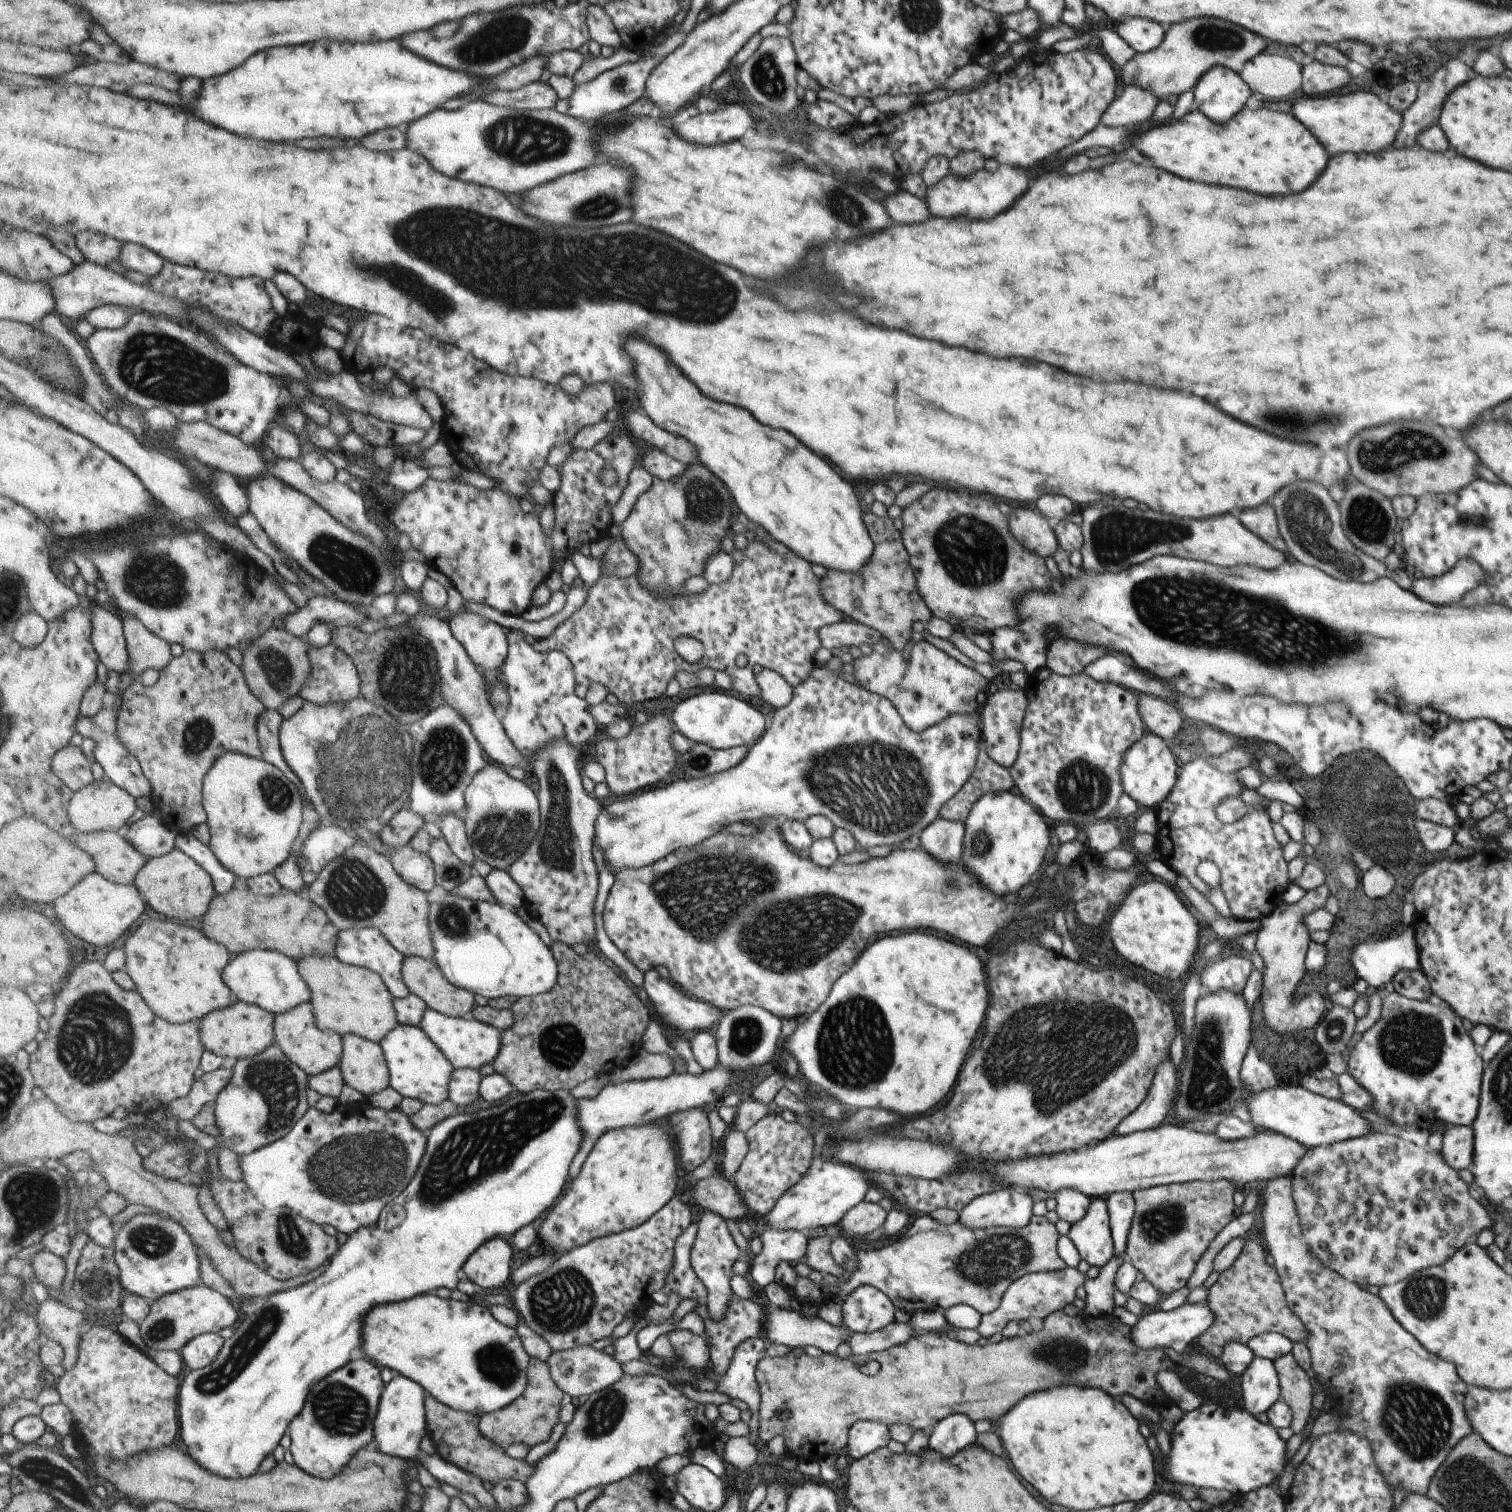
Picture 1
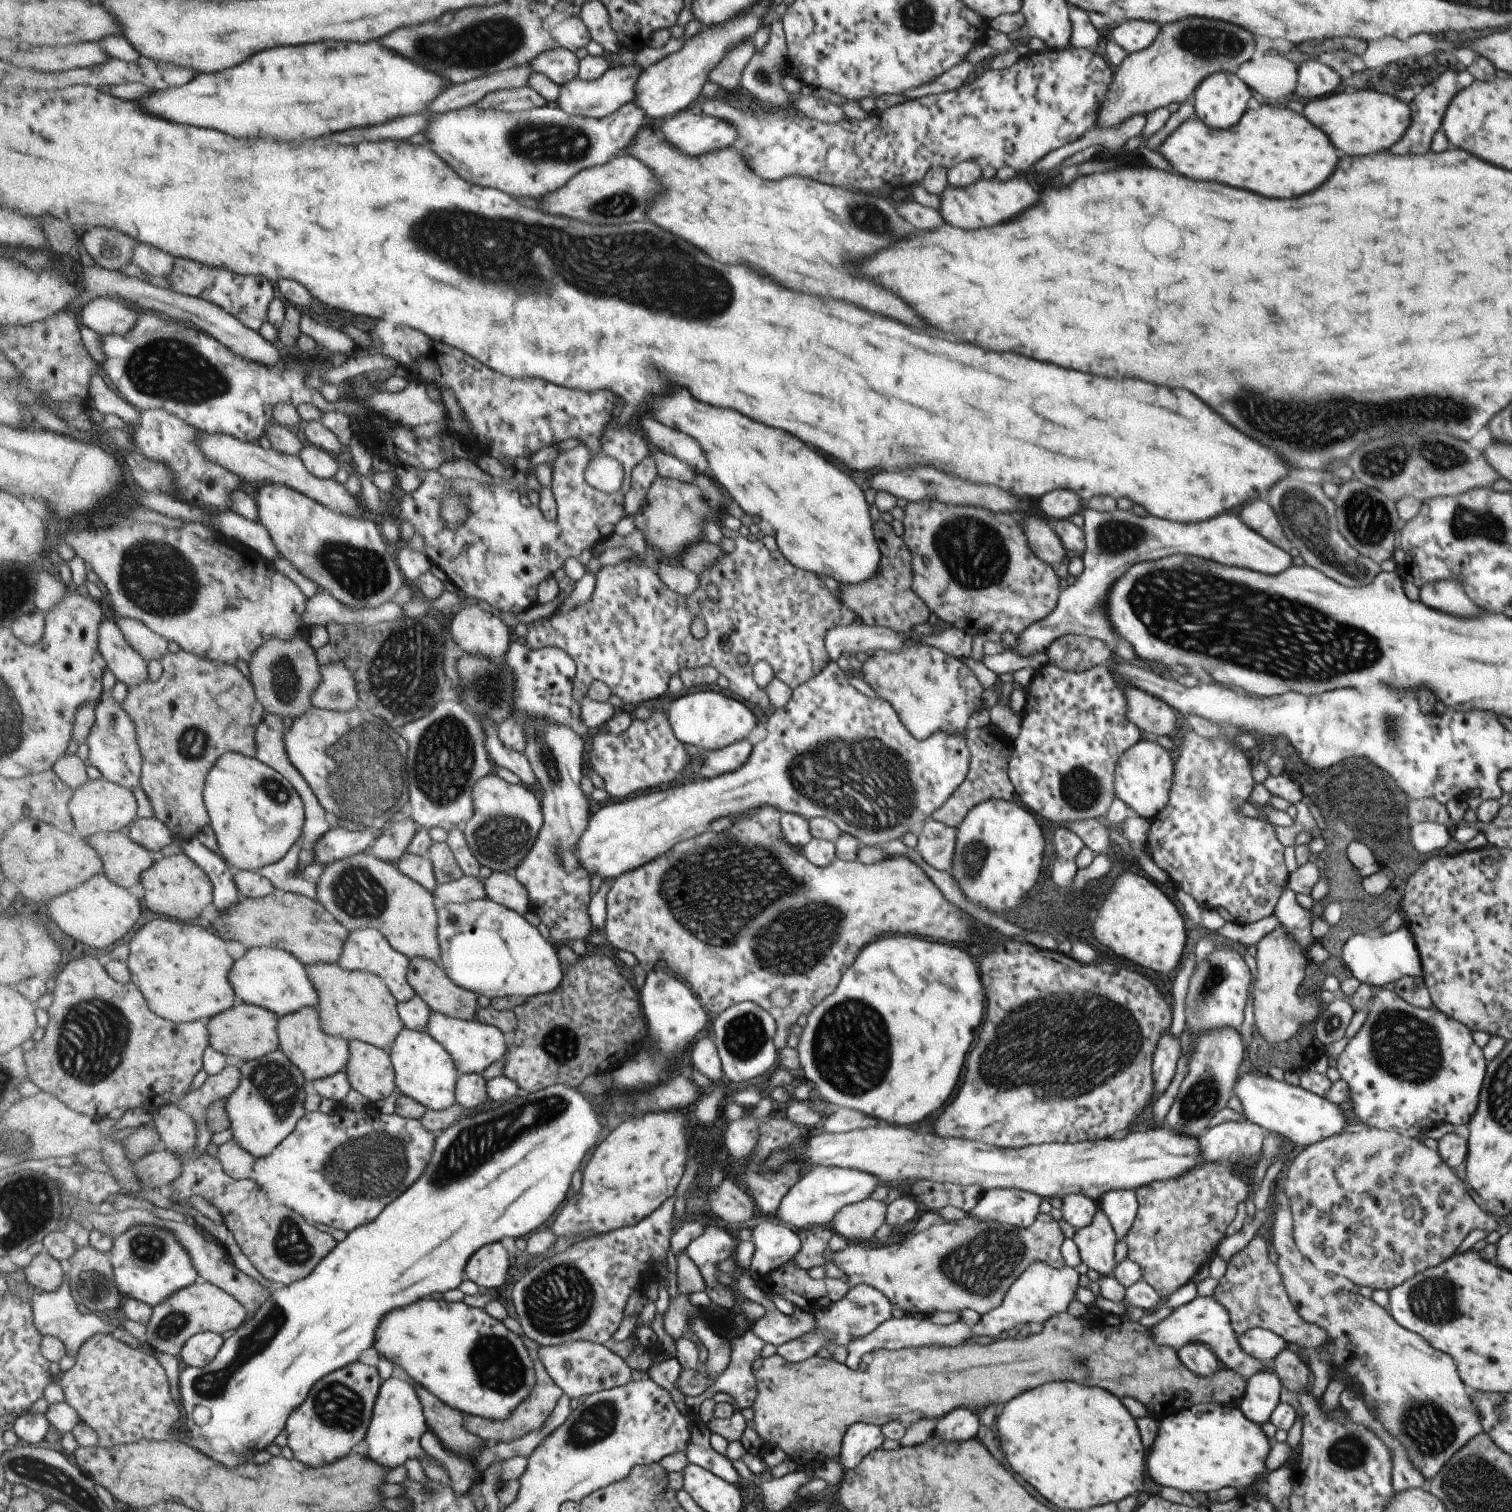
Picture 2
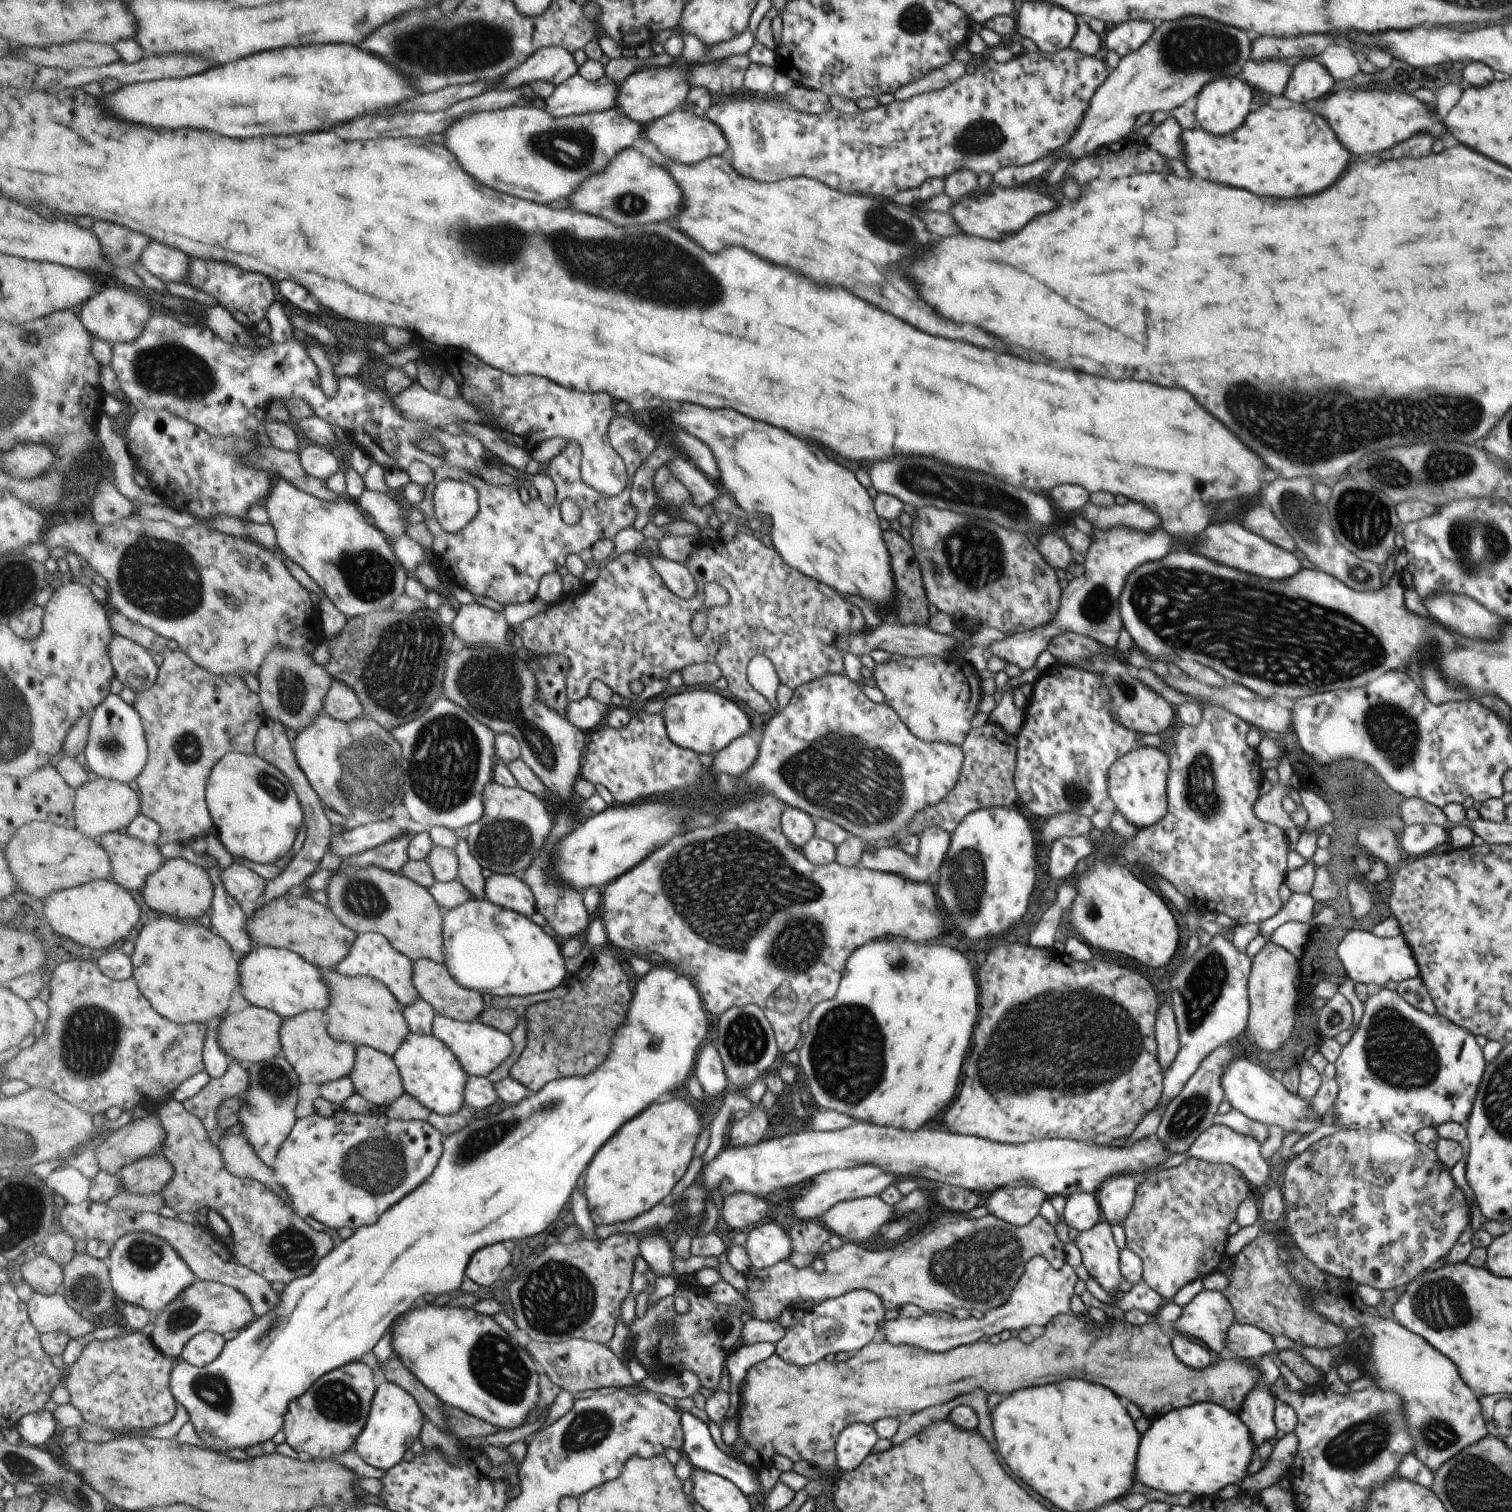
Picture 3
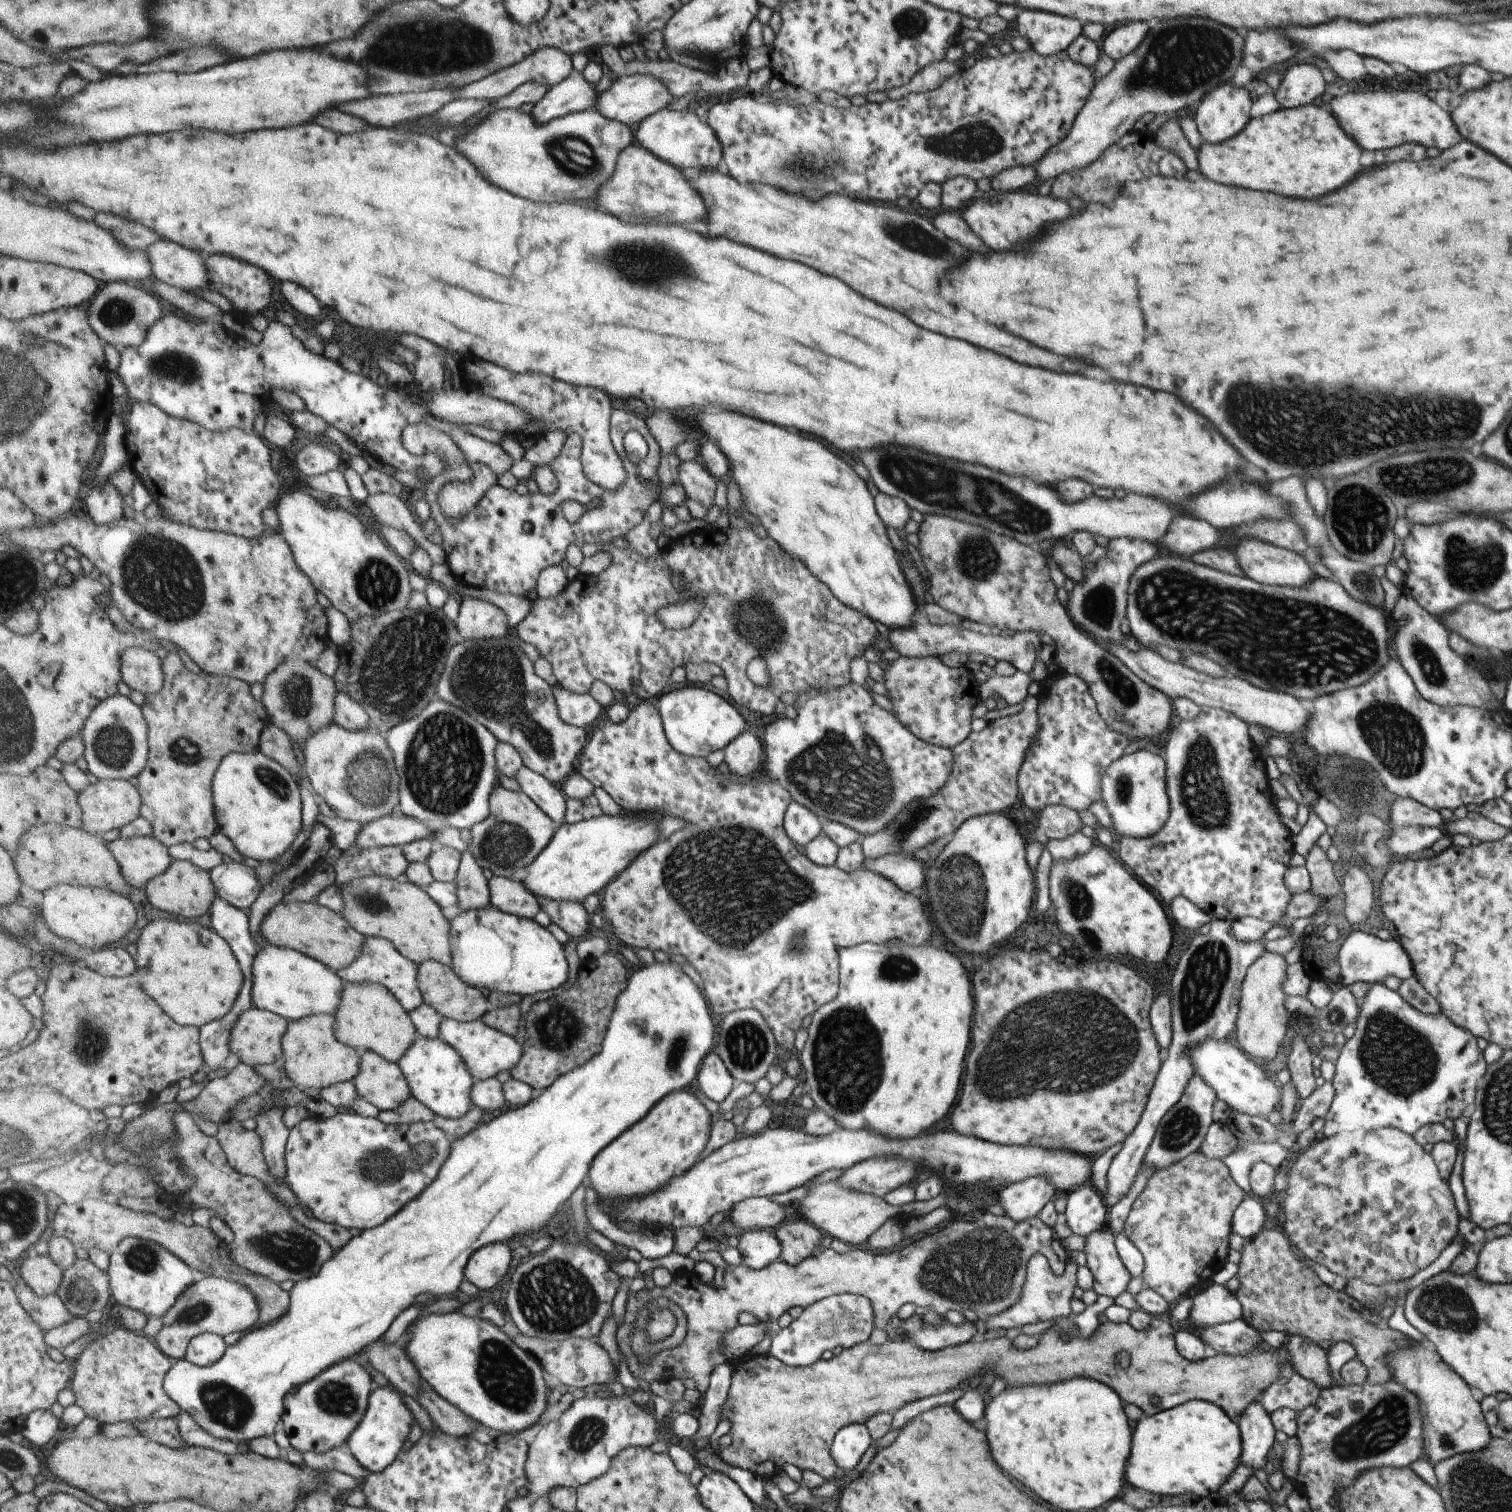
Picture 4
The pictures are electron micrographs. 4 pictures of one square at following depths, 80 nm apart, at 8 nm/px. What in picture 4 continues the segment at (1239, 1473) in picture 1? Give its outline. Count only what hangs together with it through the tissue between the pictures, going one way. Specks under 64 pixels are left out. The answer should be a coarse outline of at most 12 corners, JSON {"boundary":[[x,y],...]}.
{"boundary":[[1187,1401],[1137,1421],[1125,1480],[1160,1496],[1217,1488],[1238,1423]]}

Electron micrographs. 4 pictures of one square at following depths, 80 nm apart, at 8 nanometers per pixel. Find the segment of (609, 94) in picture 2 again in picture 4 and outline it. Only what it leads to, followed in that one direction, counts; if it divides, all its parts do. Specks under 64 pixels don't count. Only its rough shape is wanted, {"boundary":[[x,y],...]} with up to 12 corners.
{"boundary":[[574,70],[531,113],[540,123],[593,109],[599,97]]}

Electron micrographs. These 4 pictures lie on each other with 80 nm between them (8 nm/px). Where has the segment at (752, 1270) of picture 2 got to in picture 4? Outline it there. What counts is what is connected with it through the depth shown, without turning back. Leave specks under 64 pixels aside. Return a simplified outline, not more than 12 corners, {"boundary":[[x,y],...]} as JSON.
{"boundary":[[774,1230],[741,1233],[741,1264],[760,1269],[779,1258]]}

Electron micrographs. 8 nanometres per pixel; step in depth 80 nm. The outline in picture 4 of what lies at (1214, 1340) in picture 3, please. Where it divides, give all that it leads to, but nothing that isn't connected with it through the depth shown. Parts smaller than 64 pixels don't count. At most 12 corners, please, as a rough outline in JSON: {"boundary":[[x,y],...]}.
{"boundary":[[1211,1283],[1191,1299],[1181,1326],[1214,1327],[1237,1320],[1235,1293]]}

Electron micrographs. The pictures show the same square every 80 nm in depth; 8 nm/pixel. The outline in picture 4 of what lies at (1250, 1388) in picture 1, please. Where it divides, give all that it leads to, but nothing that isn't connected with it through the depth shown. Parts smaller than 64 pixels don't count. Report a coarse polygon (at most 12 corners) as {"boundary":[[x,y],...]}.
{"boundary":[[1251,1401],[1238,1416],[1242,1456],[1268,1469],[1276,1446],[1268,1413]]}

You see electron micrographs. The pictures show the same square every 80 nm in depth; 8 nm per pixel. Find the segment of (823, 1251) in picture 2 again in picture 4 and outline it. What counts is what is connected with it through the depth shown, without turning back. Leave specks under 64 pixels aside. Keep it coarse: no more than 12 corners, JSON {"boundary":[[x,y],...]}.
{"boundary":[[802,1217],[779,1224],[779,1258],[793,1266],[825,1237]]}

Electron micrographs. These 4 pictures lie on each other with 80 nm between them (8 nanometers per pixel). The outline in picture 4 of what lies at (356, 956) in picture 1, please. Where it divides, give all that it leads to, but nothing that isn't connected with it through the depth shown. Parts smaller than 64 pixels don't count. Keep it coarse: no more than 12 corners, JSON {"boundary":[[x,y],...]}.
{"boundary":[[383,937],[337,971],[344,981],[383,984],[408,1012],[424,998],[418,964]]}

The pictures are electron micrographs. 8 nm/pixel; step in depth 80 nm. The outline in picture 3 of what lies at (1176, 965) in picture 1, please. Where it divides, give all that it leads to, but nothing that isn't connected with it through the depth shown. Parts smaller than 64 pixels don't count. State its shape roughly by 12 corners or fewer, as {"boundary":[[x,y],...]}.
{"boundary":[[1077,860],[1069,922],[1103,952],[1161,968],[1165,902],[1127,868]]}

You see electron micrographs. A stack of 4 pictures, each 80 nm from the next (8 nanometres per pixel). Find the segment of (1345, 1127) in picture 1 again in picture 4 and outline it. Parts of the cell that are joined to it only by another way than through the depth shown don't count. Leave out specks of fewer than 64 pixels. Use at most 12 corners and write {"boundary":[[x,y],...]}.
{"boundary":[[1205,1041],[1193,1070],[1230,1110],[1267,1116],[1280,1084],[1233,1045]]}

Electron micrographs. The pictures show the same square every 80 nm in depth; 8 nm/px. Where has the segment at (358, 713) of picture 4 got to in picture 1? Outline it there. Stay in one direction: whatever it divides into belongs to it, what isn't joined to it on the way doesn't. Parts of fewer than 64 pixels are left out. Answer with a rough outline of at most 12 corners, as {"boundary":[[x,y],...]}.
{"boundary":[[332,642],[309,646],[305,701],[345,706],[361,696],[360,674]]}

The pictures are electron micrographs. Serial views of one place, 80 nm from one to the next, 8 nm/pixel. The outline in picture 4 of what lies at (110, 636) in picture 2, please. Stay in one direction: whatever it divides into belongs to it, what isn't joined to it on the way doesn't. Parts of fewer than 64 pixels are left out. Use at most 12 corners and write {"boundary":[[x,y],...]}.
{"boundary":[[143,647],[122,650],[122,680],[133,691],[157,695],[163,660]]}

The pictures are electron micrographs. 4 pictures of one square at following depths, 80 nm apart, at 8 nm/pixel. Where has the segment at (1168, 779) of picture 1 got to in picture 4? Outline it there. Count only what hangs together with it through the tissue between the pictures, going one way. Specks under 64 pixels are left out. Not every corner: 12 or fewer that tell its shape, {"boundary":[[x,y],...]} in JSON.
{"boundary":[[1121,755],[1100,782],[1109,831],[1136,839],[1168,815],[1165,761]]}

